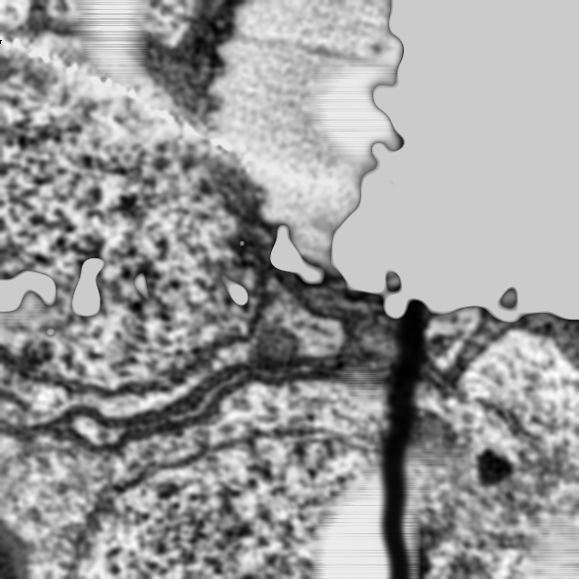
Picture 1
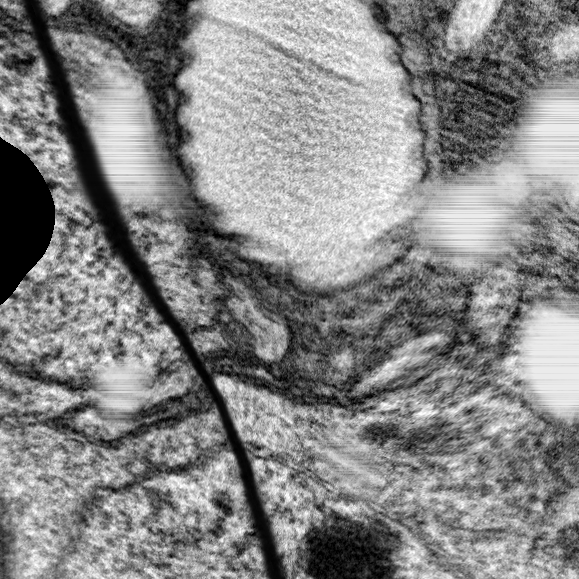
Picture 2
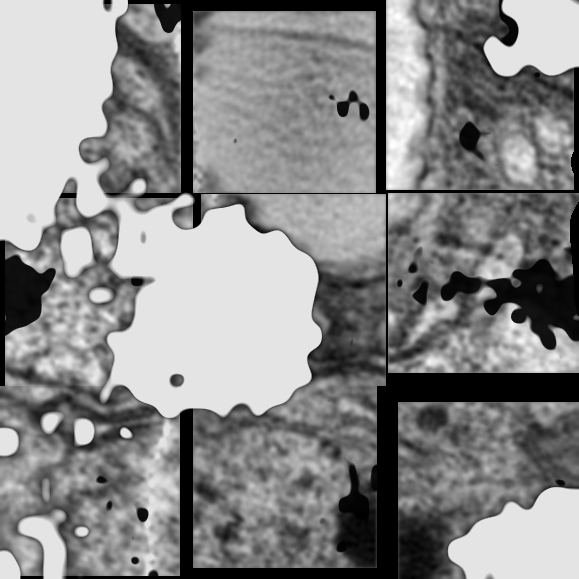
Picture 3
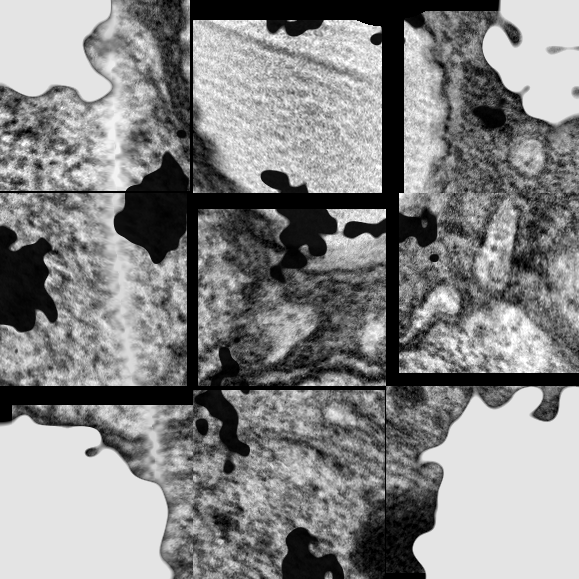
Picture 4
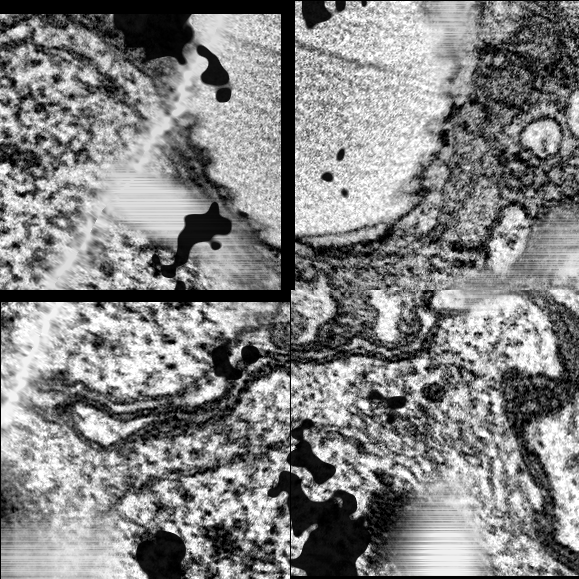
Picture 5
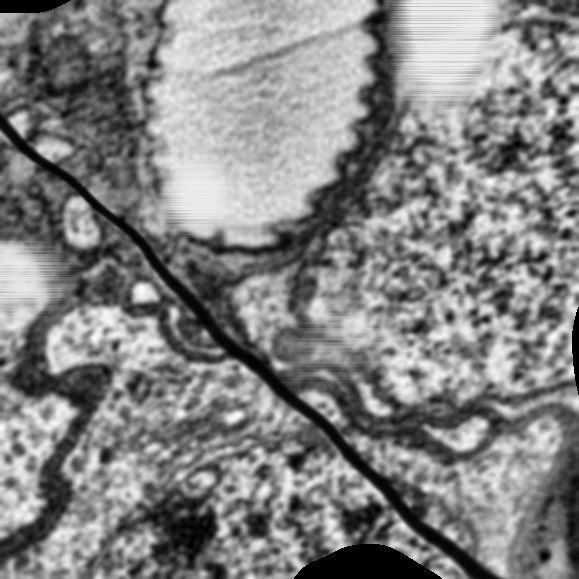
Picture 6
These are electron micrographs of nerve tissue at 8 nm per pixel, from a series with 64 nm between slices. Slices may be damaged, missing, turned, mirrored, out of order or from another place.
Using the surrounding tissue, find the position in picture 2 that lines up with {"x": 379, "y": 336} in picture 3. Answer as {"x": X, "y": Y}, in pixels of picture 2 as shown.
{"x": 326, "y": 363}

